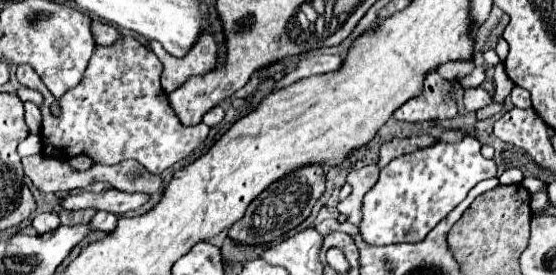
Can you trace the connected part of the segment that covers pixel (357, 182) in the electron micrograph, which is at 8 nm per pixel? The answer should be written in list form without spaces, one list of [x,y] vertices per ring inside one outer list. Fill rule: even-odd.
[[[368,164],[368,166],[362,166],[358,170],[352,170],[346,178],[346,182],[354,188],[352,194],[366,194],[372,184],[378,182],[378,176],[380,176],[380,168],[378,164]]]

